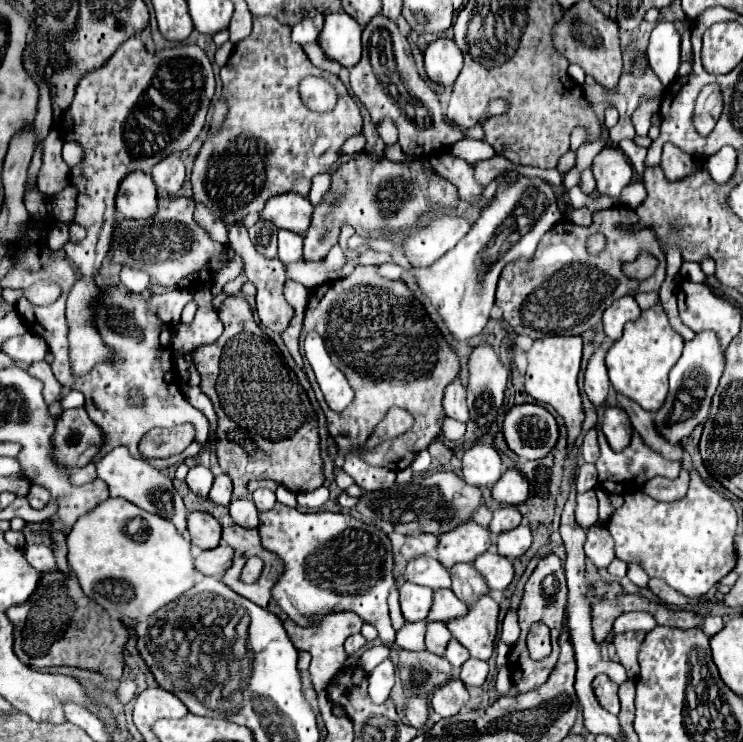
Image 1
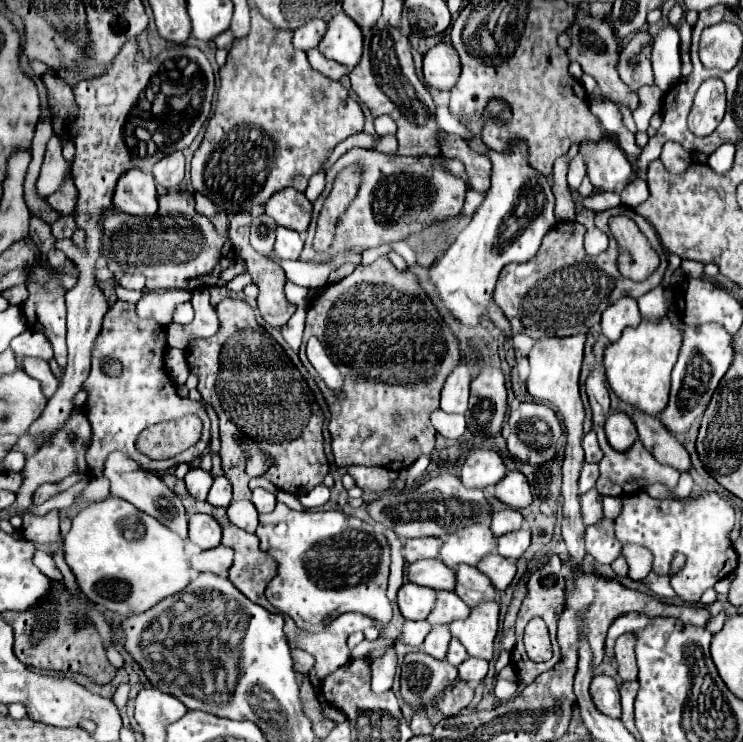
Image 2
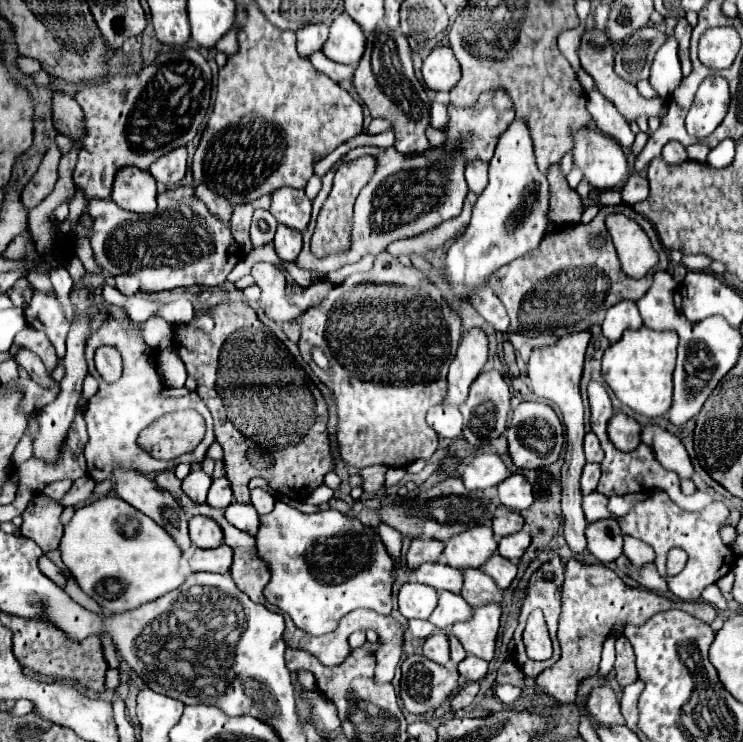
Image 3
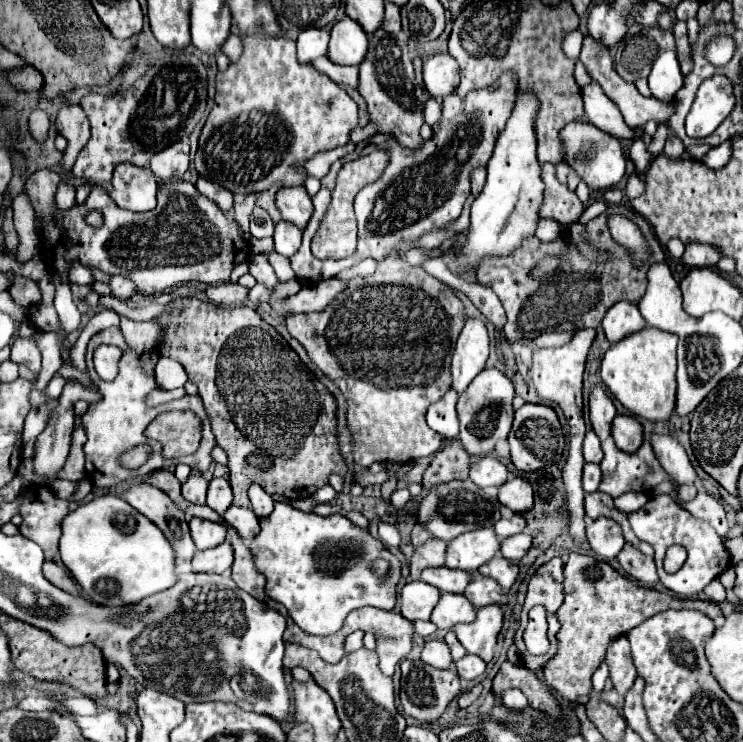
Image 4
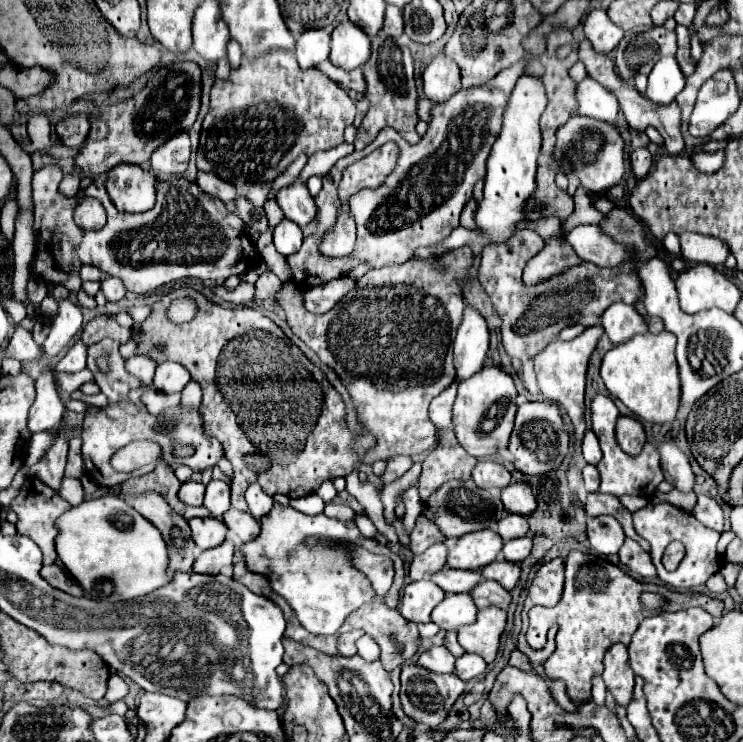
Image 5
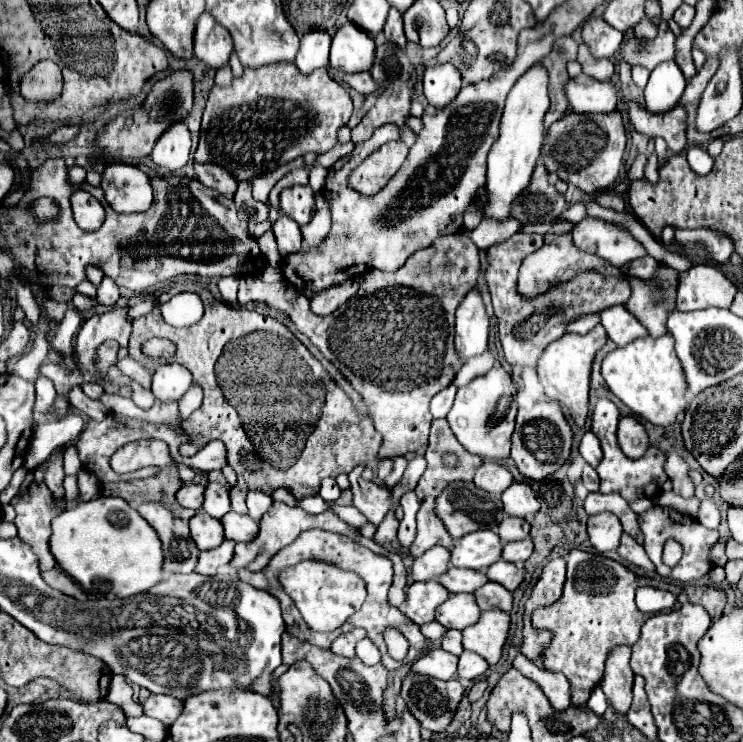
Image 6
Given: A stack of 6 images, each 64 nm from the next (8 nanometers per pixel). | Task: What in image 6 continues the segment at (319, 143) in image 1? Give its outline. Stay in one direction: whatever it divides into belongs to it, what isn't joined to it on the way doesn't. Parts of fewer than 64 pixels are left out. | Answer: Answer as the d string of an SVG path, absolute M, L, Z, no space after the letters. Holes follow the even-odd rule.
M294 62L268 64L260 68L244 68L240 78L230 86L216 86L210 90L206 110L202 116L200 144L194 160L200 164L220 166L256 166L256 172L272 172L306 152L328 152L338 144L338 130L348 124L352 116L352 100L348 90L332 80L324 68L304 76Z

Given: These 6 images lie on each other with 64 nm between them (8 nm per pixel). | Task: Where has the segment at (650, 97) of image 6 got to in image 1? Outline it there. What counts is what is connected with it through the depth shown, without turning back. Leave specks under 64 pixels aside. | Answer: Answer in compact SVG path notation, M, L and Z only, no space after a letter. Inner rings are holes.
M656 24L646 56L660 82L668 86L676 78L680 66L680 34L676 32L674 24Z

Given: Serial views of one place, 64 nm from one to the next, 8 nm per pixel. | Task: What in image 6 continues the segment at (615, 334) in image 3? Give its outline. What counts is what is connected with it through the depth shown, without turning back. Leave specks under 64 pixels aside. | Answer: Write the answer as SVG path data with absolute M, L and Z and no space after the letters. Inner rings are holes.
M612 306L600 314L600 322L608 332L608 338L616 346L626 346L628 342L648 336L648 330L636 320L636 316L624 306Z

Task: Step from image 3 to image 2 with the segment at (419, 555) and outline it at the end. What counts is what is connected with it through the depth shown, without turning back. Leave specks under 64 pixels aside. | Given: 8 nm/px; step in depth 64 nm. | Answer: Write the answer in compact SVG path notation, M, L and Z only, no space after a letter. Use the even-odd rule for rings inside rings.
M412 538L404 544L406 562L416 562L420 558L436 558L442 546L442 538Z

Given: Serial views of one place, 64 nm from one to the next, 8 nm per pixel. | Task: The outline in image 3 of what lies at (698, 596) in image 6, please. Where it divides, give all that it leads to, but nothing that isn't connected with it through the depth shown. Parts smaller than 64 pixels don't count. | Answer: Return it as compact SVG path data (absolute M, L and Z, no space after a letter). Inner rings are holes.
M570 558L566 564L566 580L562 586L562 614L558 624L558 642L562 646L562 656L554 666L546 668L540 676L536 676L536 690L554 696L558 704L574 702L580 682L586 676L598 672L602 644L616 624L640 626L654 614L674 608L696 616L706 624L712 624L716 618L716 608L706 602L672 602L666 596L626 586L604 564L588 566L576 558Z

